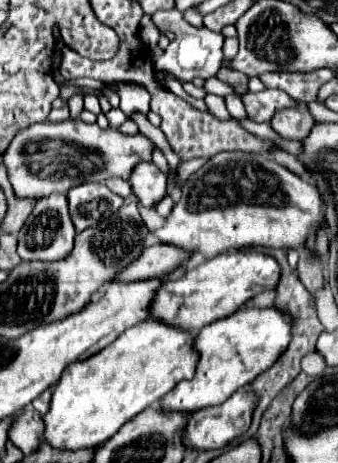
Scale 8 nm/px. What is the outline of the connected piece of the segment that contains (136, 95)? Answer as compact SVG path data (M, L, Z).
M118 83L118 85L110 85L110 89L114 89L120 95L120 109L126 113L126 117L130 119L132 113L148 113L150 111L150 93L136 83Z

